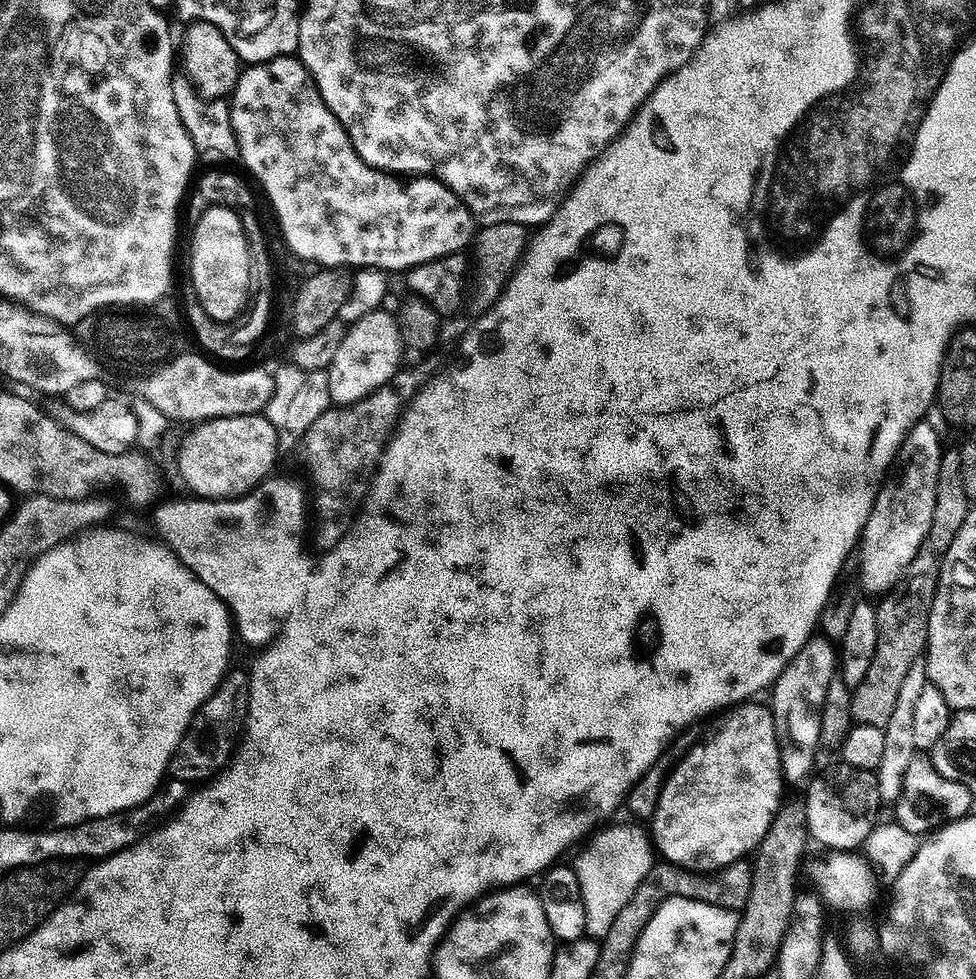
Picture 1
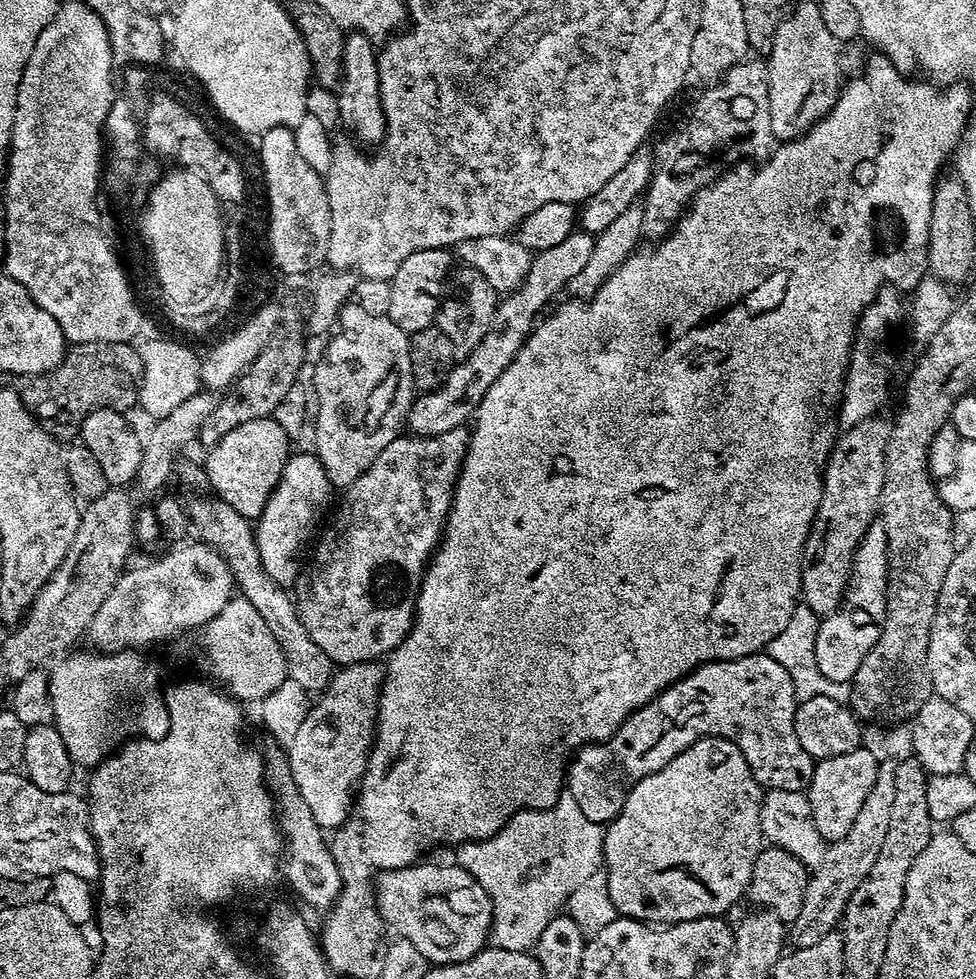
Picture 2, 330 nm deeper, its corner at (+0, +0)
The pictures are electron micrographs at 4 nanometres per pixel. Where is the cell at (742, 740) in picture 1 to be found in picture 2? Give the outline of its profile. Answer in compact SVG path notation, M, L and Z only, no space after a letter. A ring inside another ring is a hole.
M703 736L695 740L682 754L678 754L662 770L642 778L630 790L626 798L626 806L616 815L616 819L604 829L604 862L603 871L608 878L610 896L614 901L617 913L629 920L644 920L648 924L677 924L687 920L697 920L707 916L723 917L747 893L750 874L754 870L754 862L758 858L762 847L760 835L760 801L762 789L760 783L754 778L742 750L734 742L723 740L721 736Z

